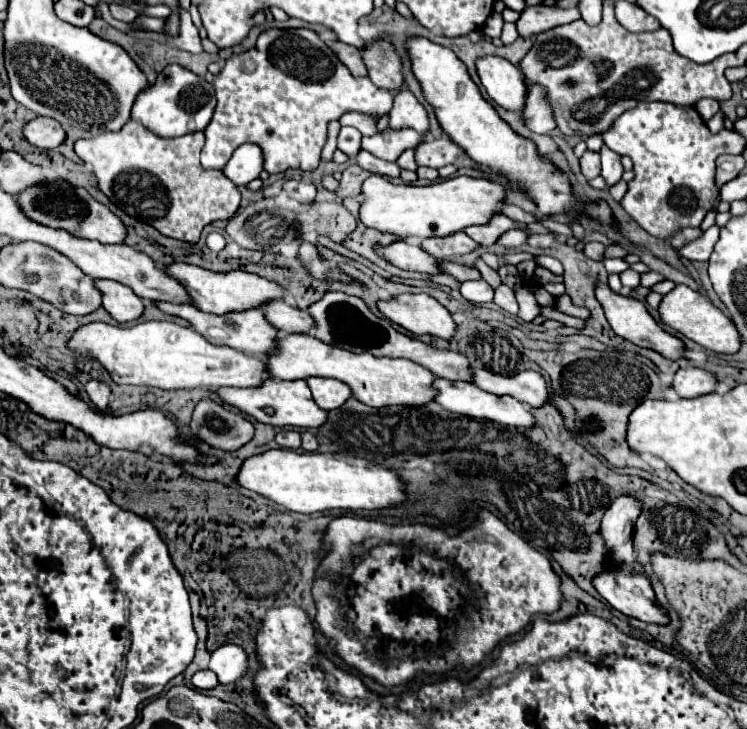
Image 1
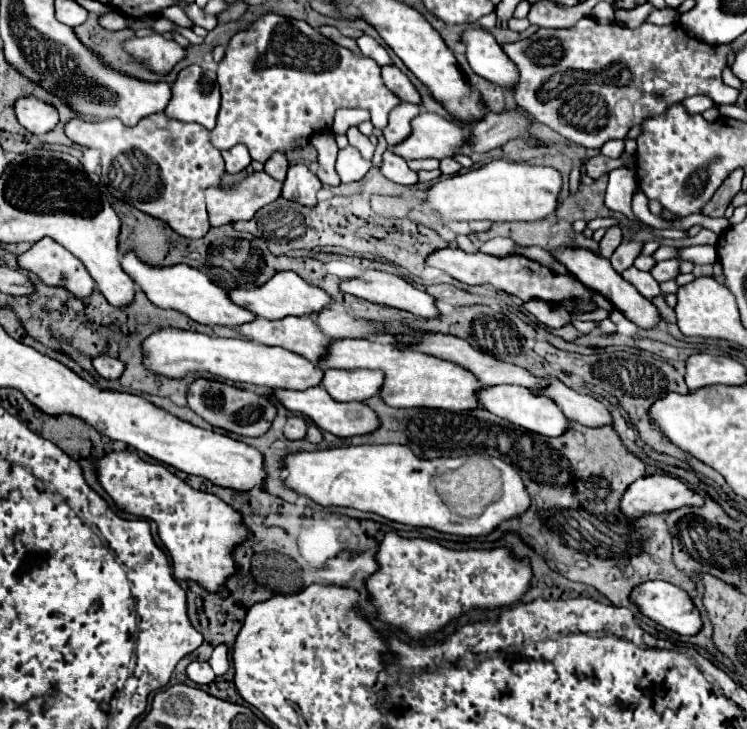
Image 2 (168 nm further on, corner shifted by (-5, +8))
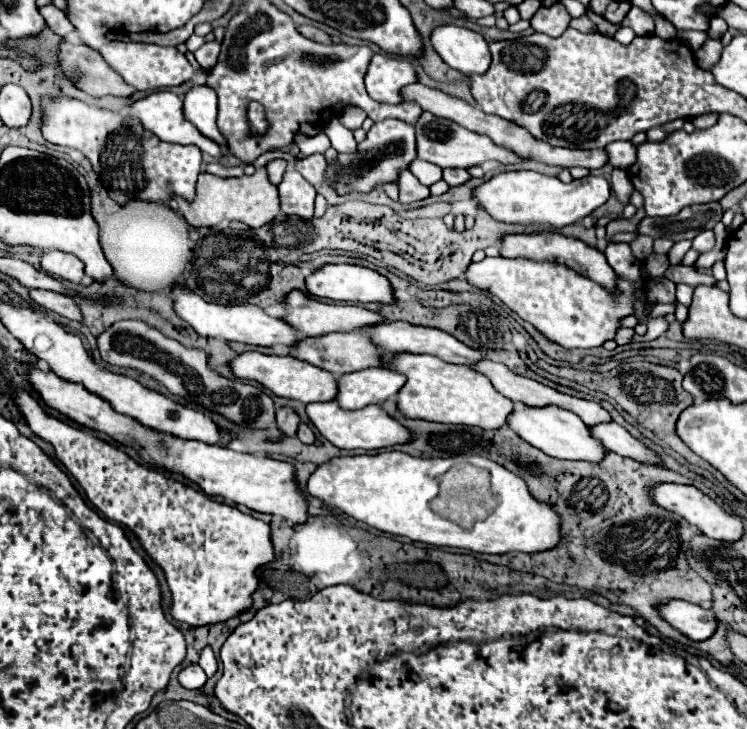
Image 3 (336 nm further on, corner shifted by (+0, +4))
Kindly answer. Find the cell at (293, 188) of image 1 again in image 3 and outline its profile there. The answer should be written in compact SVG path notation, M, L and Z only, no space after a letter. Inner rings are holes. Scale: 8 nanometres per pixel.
M287 170L277 188L281 196L281 212L295 214L303 220L313 218L315 188L297 170Z

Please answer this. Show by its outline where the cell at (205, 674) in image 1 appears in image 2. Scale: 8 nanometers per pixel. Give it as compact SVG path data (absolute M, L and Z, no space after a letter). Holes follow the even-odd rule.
M192 662L188 668L186 668L186 674L188 674L188 678L192 680L192 682L196 682L196 684L210 684L214 678L216 678L216 674L212 672L212 668L210 668L210 664L208 662Z

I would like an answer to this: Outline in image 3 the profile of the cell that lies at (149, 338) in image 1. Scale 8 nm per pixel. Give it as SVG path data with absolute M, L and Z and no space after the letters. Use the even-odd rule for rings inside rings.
M247 350L247 352L241 352L235 358L231 358L227 362L227 366L233 372L233 376L239 380L257 382L257 384L265 386L267 390L271 390L275 396L301 400L303 404L333 400L335 392L337 392L337 378L335 376L331 376L327 370L311 366L309 362L301 362L293 356L267 356L267 354L261 354L255 350Z

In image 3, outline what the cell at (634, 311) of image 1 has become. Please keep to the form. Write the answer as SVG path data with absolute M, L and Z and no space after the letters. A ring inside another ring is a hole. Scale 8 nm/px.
M543 232L543 234L511 234L505 236L501 242L501 256L505 258L529 258L529 260L541 260L541 262L555 262L555 264L563 264L571 270L575 270L577 274L597 282L599 286L603 286L605 290L615 292L617 290L617 274L613 272L613 268L607 264L607 258L603 252L599 252L597 248L587 246L585 242L577 240L577 238L567 238L563 234L557 232Z

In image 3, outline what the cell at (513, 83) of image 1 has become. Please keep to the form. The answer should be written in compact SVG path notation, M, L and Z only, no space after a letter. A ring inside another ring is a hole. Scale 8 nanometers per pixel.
M439 26L431 34L431 42L439 56L465 76L487 72L491 64L489 44L479 32L461 26Z

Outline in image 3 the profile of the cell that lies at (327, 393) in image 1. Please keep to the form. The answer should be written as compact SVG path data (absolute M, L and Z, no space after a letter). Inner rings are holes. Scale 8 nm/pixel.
M387 368L357 370L339 378L335 402L345 410L359 410L395 396L403 384L405 376Z

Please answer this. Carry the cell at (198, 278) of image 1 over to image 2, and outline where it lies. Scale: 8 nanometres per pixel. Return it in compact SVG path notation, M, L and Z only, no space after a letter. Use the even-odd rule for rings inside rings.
M278 272L270 282L266 282L260 288L254 288L254 290L238 288L238 290L230 290L228 296L238 306L248 308L250 312L254 312L266 320L282 320L286 316L310 316L310 314L318 314L318 312L326 310L330 304L334 304L334 300L322 288L316 288L316 286L304 282L294 272Z

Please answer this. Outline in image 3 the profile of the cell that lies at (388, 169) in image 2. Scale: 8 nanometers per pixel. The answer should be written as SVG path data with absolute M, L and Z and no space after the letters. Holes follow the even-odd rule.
M409 170L399 172L399 202L409 204L415 200L423 200L429 196L429 188L423 186Z

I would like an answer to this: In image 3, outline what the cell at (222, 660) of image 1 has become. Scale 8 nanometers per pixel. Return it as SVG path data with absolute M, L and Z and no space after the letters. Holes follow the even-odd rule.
M207 646L203 652L201 652L201 658L199 658L199 666L205 670L205 674L211 678L215 672L217 672L217 660L215 660L215 654L213 650Z

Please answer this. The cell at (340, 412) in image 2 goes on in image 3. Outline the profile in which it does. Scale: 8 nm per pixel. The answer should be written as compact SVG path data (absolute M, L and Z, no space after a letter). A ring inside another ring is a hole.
M333 400L331 402L311 402L311 404L307 404L305 412L307 412L309 420L313 422L313 426L321 432L321 436L325 436L337 448L377 450L377 448L403 444L403 440L407 440L405 428L397 420L387 416L377 404L371 404L363 410L343 410Z

